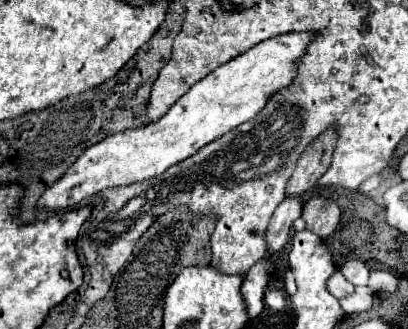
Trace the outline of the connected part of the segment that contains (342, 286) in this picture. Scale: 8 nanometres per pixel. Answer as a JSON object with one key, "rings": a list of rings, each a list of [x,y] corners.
{"rings":[[[334,273],[334,275],[330,277],[328,287],[330,287],[330,293],[332,293],[334,297],[338,297],[338,299],[348,297],[348,295],[354,293],[354,285],[352,285],[350,281],[346,281],[346,279],[342,277],[342,273]]]}

